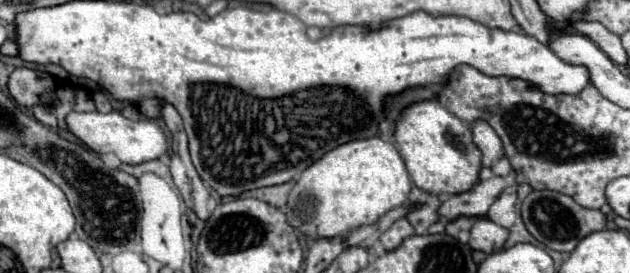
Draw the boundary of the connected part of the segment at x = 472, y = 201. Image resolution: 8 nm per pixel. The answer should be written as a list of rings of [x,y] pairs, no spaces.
[[[512,169],[506,177],[494,175],[488,181],[478,181],[470,191],[458,193],[458,195],[450,195],[448,201],[442,203],[440,207],[440,215],[446,221],[452,221],[460,215],[486,215],[492,201],[496,201],[496,197],[506,189],[506,187],[514,187],[518,185],[516,181],[518,173]]]

